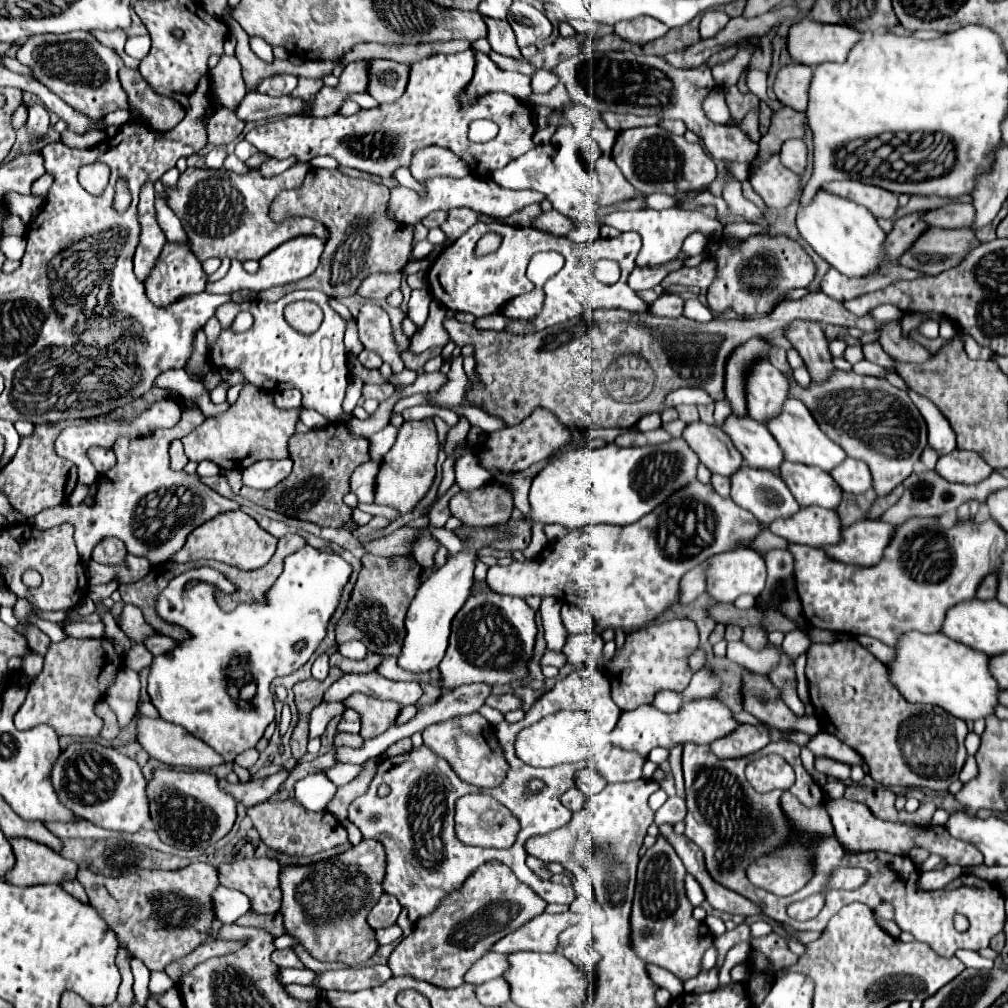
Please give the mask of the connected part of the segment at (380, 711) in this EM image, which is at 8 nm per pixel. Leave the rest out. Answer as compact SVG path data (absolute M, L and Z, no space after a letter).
M354 693L346 699L346 707L352 707L362 717L362 739L374 739L396 723L400 707L394 701L382 701L368 695Z

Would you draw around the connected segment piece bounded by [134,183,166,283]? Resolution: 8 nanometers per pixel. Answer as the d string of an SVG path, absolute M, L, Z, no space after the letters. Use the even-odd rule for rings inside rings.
M146 183L140 191L140 225L142 225L142 235L140 235L140 245L134 255L134 273L138 279L146 283L146 277L150 277L150 269L156 265L158 253L162 253L162 245L166 245L166 237L156 221L156 209L154 209L154 187L152 183Z

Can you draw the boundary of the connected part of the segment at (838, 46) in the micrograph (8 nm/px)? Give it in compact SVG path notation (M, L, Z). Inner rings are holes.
M802 19L790 27L788 51L796 63L818 67L826 61L846 61L850 49L862 39L860 31L848 25L824 25Z

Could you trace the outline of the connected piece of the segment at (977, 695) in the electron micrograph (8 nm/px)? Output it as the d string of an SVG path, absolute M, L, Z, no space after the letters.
M910 631L906 633L906 637L902 637L902 641L898 641L896 645L896 661L892 665L888 665L890 671L890 679L892 683L898 687L898 691L912 703L930 703L930 705L938 705L942 709L946 709L948 713L952 713L958 719L964 721L976 721L976 719L984 719L988 715L994 715L994 709L998 707L998 685L990 673L990 657L986 653L974 651L950 637L946 637L944 633L918 633L918 631Z

